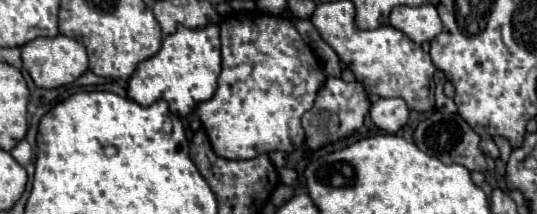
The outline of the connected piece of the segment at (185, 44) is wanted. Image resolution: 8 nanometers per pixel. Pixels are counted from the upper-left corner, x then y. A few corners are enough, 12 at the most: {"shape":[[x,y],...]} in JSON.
{"shape":[[178,28],[136,66],[128,98],[188,116],[216,92],[220,28]]}

